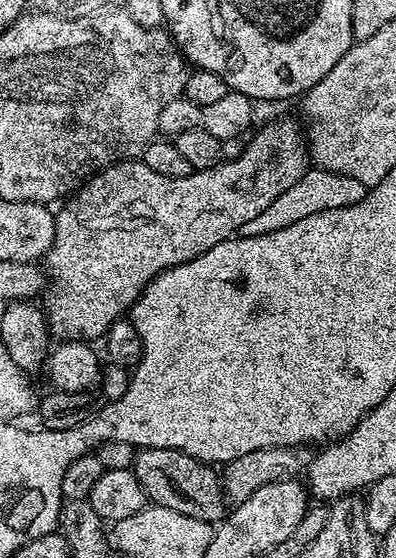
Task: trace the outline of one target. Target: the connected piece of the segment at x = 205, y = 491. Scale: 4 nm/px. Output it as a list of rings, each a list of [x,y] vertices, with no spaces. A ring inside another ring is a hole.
[[[143,447],[136,450],[133,470],[141,489],[156,507],[173,509],[185,513],[185,517],[197,517],[212,525],[228,514],[229,503],[223,493],[220,472],[210,463],[202,463],[177,449]]]

